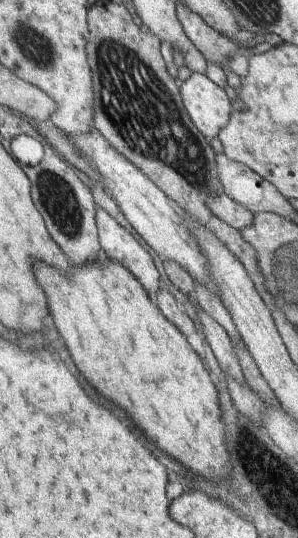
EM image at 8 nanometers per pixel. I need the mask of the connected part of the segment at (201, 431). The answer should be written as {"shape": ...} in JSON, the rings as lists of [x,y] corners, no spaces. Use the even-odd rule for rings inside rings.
{"shape":[[[103,257],[99,262],[87,262],[83,266],[74,265],[73,270],[69,274],[60,274],[60,270],[47,266],[45,262],[36,262],[36,278],[40,282],[40,286],[44,288],[46,297],[48,298],[48,306],[50,311],[50,323],[53,323],[58,330],[58,334],[63,337],[73,362],[77,364],[79,372],[109,400],[113,400],[117,406],[125,408],[127,414],[133,418],[133,422],[145,432],[145,436],[149,440],[153,440],[163,452],[167,452],[169,456],[173,456],[175,460],[183,462],[191,473],[199,474],[203,478],[223,478],[229,474],[231,464],[227,462],[228,446],[225,444],[225,428],[221,422],[221,414],[219,414],[219,398],[217,398],[217,390],[211,382],[211,374],[205,370],[201,358],[195,354],[195,350],[187,344],[185,336],[159,312],[159,308],[149,300],[144,285],[126,266],[121,266],[119,262],[113,262]]]}

